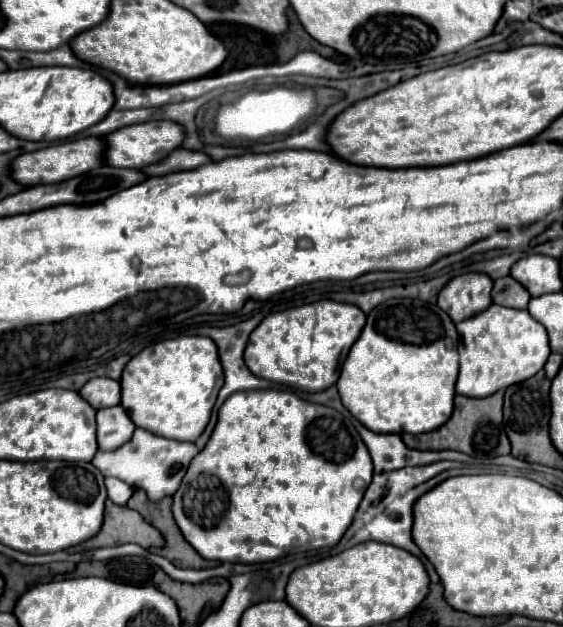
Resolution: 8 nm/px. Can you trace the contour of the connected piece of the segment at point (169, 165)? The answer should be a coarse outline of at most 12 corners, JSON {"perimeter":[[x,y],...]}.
{"perimeter":[[177,149],[145,167],[153,175],[195,169],[209,163],[203,151]]}

